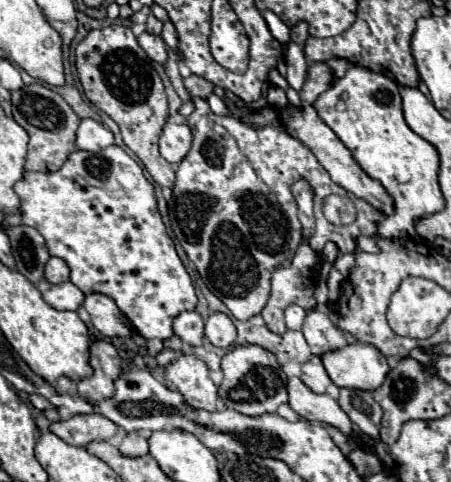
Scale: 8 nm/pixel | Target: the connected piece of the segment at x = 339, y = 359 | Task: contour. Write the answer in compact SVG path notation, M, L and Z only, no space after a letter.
M366 343L324 353L322 363L334 385L360 391L376 391L390 371L386 357Z

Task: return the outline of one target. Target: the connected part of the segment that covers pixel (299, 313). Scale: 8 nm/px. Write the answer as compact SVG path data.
M290 305L286 309L286 327L288 329L302 329L302 321L306 317L306 311L298 305Z

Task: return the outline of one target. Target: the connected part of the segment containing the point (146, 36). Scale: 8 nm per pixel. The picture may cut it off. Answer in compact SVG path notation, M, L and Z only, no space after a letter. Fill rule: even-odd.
M144 31L144 33L138 37L138 43L140 43L140 47L146 51L146 55L148 55L152 61L156 61L156 63L160 63L160 65L166 63L168 53L166 53L166 45L164 45L162 37L156 37L156 35L150 35L150 33Z

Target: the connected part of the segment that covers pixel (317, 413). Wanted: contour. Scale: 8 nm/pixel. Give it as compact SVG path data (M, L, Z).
M298 377L288 379L286 391L288 391L288 405L300 417L304 417L308 421L334 425L334 427L342 429L342 433L346 433L346 435L352 433L352 423L350 423L348 415L340 409L340 405L332 397L310 391Z

